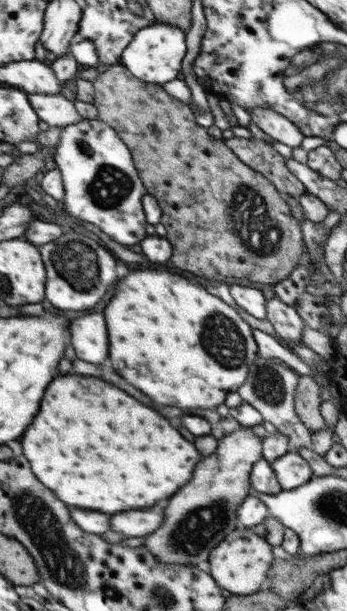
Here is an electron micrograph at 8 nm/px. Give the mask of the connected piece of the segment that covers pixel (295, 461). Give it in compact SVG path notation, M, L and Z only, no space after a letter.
M293 451L284 453L272 463L268 463L268 466L275 471L282 491L296 489L306 484L312 476L308 464Z

